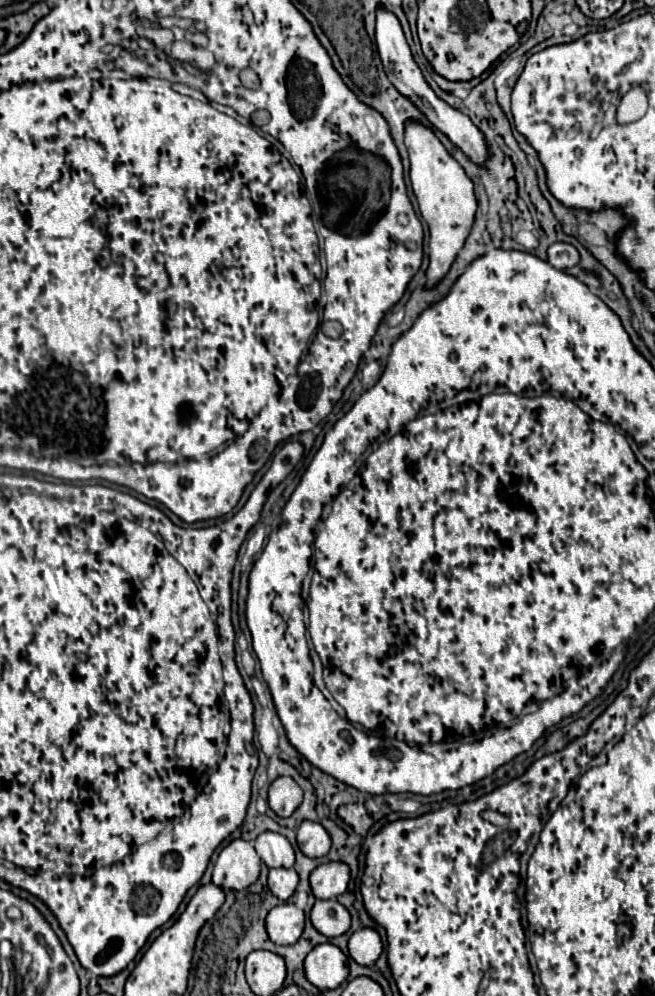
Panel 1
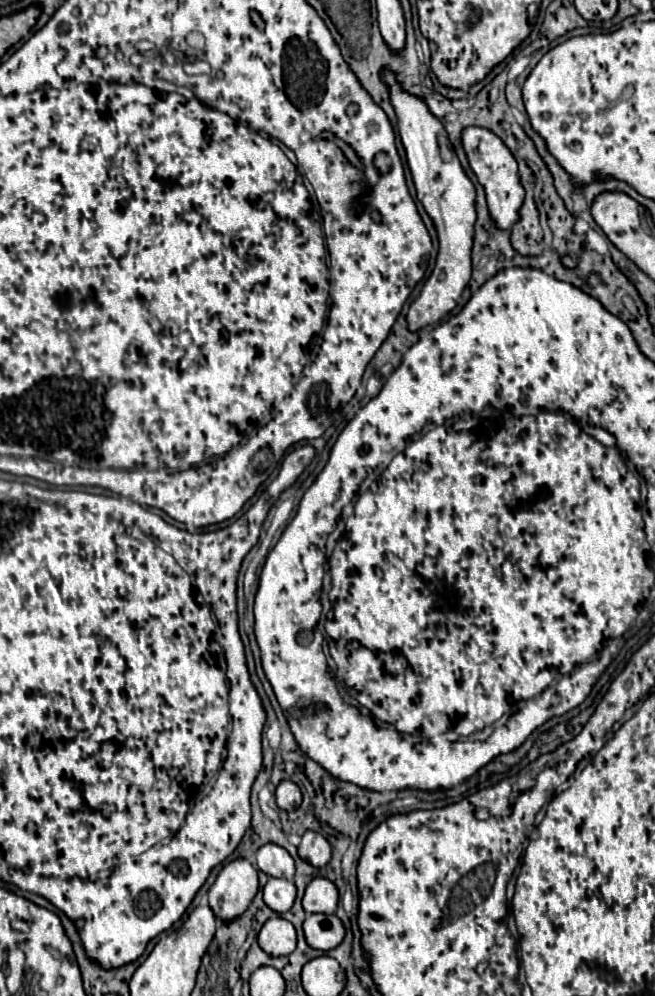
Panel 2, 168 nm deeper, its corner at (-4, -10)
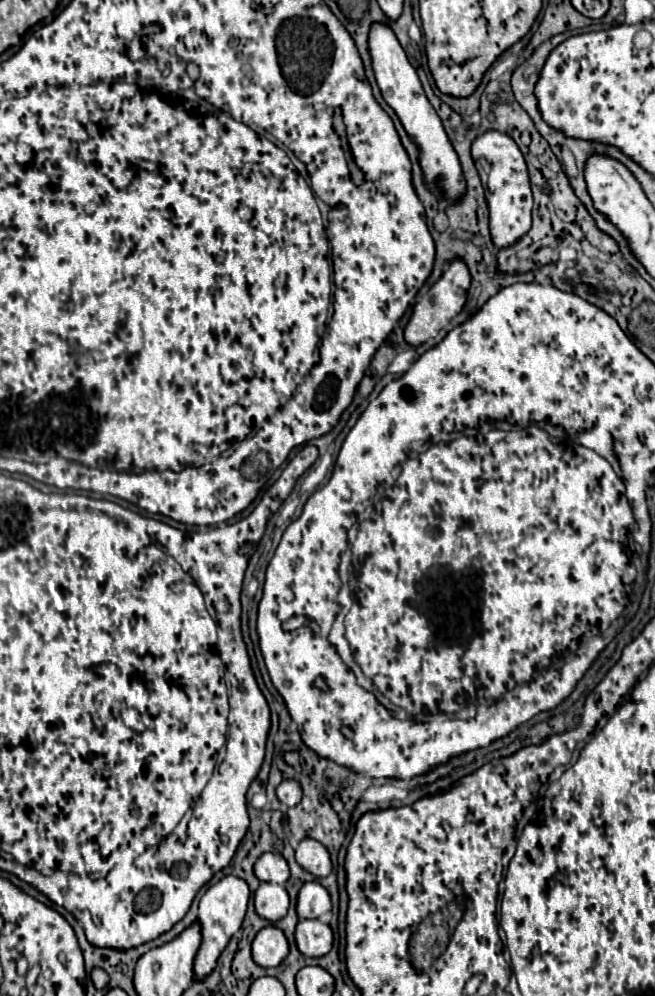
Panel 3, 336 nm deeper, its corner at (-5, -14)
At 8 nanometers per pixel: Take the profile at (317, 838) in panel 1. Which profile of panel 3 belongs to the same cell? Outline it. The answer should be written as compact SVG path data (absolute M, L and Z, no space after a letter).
M304 838L298 848L296 848L296 862L308 870L314 876L328 876L332 872L332 862L330 862L330 854L328 850L312 840L312 838Z

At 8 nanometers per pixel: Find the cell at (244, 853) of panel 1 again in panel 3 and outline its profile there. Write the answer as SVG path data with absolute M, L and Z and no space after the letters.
M224 876L220 882L210 886L204 892L204 896L200 898L198 924L200 924L202 942L200 942L198 954L194 958L194 980L204 980L216 968L218 956L222 954L222 950L226 948L230 938L242 926L242 920L244 920L244 914L246 914L246 906L248 906L248 898L250 898L248 884L244 880L240 880L240 878L236 878L236 876Z

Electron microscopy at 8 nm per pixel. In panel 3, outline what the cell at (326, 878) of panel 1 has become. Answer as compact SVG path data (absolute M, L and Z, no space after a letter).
M306 882L300 892L298 892L298 902L296 902L296 912L298 918L320 918L322 914L330 912L330 894L324 886L318 882Z

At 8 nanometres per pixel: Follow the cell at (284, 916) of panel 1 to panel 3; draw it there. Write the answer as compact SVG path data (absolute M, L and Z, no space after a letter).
M276 926L262 928L252 942L252 960L262 968L278 966L288 954L288 940Z

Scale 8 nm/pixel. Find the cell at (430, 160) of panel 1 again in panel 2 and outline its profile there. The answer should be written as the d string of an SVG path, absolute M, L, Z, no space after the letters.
M383 72L383 80L391 92L391 104L399 118L399 136L407 152L407 164L413 174L417 198L435 224L439 236L439 254L435 270L425 282L419 298L409 306L407 322L409 330L419 330L427 324L441 320L461 300L461 292L471 278L471 242L475 226L475 186L463 172L455 150L447 138L443 124L423 106L423 100L407 94L395 82L391 72Z

